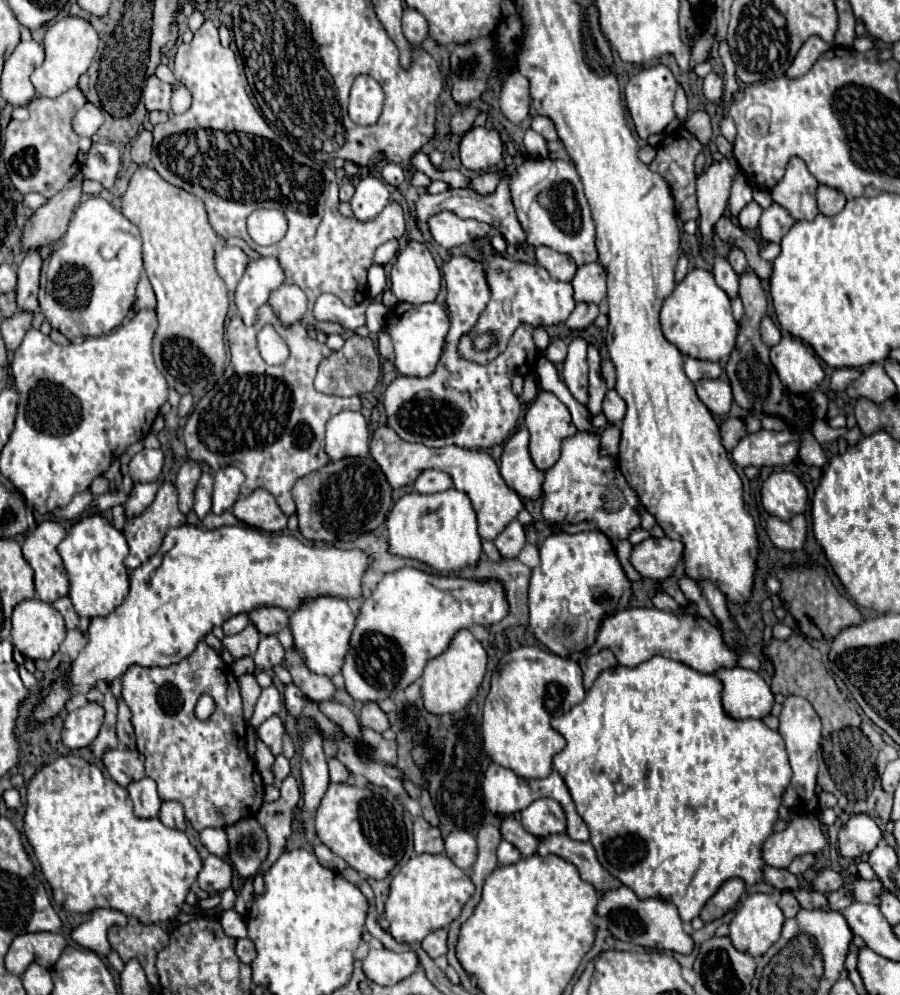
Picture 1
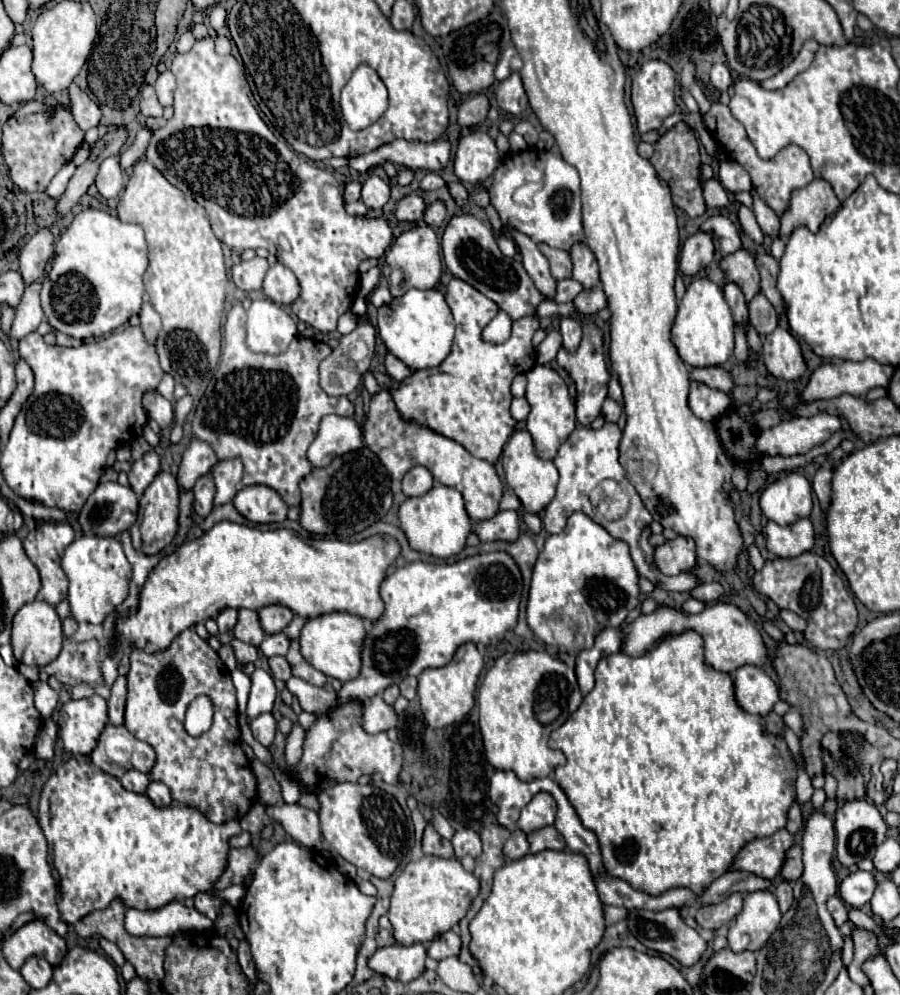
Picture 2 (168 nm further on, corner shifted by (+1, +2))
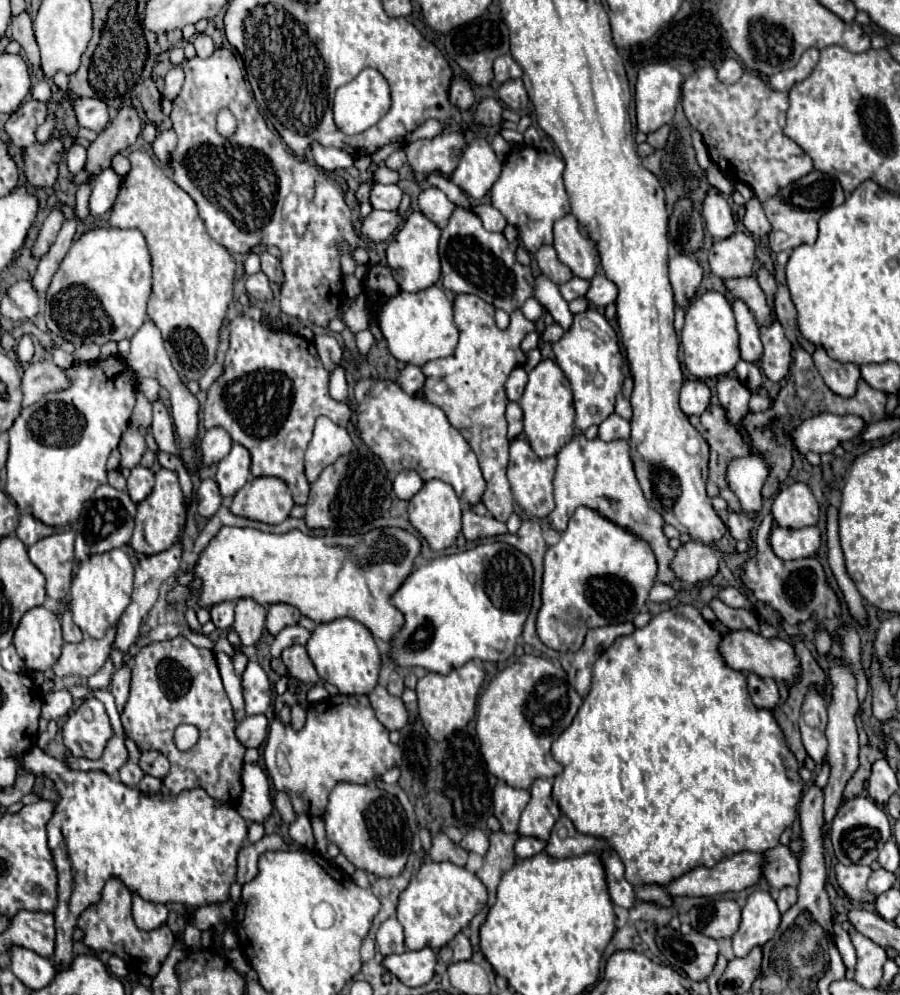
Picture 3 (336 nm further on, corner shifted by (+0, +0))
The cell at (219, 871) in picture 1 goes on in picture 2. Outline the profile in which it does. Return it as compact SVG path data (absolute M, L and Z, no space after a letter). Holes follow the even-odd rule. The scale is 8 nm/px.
M232 848L228 856L228 866L222 878L216 882L216 890L226 890L232 884L244 884L244 880L252 874L254 864L258 860L258 848Z

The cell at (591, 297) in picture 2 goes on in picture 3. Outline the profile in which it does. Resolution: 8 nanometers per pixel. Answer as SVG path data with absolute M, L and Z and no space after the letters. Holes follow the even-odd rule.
M599 270L595 274L595 278L591 280L591 288L587 290L587 296L591 306L595 308L605 308L607 304L611 304L617 298L617 286L605 278L603 270Z

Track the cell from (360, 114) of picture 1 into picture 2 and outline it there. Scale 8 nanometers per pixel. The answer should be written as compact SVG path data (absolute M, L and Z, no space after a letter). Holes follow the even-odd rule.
M366 64L358 66L342 88L342 116L350 128L362 130L374 124L388 108L388 92L378 72Z

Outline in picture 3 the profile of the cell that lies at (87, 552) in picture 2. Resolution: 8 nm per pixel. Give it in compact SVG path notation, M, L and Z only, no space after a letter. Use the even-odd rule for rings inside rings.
M115 548L105 554L89 556L87 560L79 562L73 572L69 600L73 622L91 638L101 638L111 626L117 624L119 616L131 602L131 594L133 594L133 564L125 550Z

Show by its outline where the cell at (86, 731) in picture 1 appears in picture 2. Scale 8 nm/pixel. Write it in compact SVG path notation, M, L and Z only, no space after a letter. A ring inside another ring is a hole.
M100 696L70 700L60 708L58 728L64 748L72 754L90 754L108 722L106 700Z

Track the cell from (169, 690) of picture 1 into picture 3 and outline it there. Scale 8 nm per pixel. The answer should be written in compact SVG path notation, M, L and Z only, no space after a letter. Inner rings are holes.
M177 636L141 648L133 658L131 670L131 694L121 714L123 728L139 750L159 750L167 756L171 770L163 778L163 786L171 794L203 788L211 798L237 806L243 790L241 768L245 748L235 736L237 722L231 718L231 702L223 688L215 654L207 648L193 646L185 636ZM181 722L195 724L201 732L199 742L185 752L181 752L173 740L175 728Z

